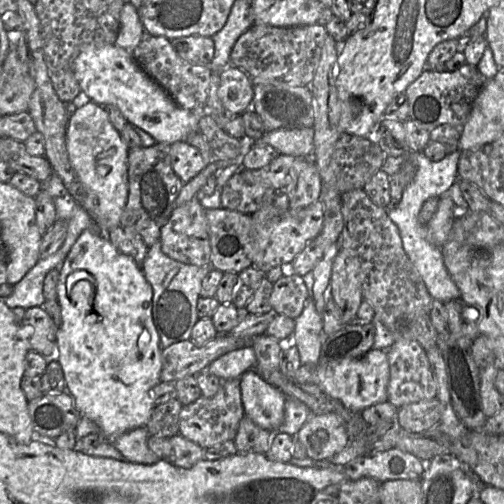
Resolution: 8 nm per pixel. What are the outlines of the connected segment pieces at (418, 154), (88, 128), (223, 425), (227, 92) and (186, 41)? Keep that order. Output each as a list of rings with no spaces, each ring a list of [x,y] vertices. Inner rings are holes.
[[[458,149],[447,154],[442,160],[432,162],[423,151],[407,151],[404,155],[400,156],[386,156],[381,167],[381,169],[391,176],[399,170],[404,158],[408,158],[415,163],[416,173],[412,181],[403,190],[397,207],[393,210],[387,210],[387,214],[398,228],[403,249],[421,276],[429,294],[433,299],[441,302],[460,298],[460,292],[444,265],[441,249],[433,244],[428,233],[428,228],[418,220],[418,215],[422,205],[429,198],[439,198],[448,194],[449,188],[458,180],[458,161],[460,155],[461,150]]]
[[[90,101],[70,114],[66,130],[66,147],[76,175],[95,195],[95,211],[91,218],[100,229],[107,231],[121,225],[121,215],[128,198],[129,147],[111,123],[103,106]]]
[[[239,378],[222,380],[214,396],[200,396],[193,403],[183,405],[179,415],[179,434],[204,449],[210,448],[228,440],[234,440],[239,423],[244,416]]]
[[[231,66],[220,72],[218,96],[230,115],[241,115],[251,108],[254,88],[249,75],[243,70]]]
[[[184,36],[171,40],[176,53],[185,61],[200,66],[210,66],[214,56],[212,37]]]

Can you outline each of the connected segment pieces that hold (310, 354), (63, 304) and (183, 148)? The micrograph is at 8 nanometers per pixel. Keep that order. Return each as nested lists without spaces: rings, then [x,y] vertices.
[[[311,297],[306,299],[301,314],[295,319],[294,332],[289,341],[297,347],[301,365],[318,364],[324,341],[323,319]]]
[[[90,229],[80,234],[59,271],[57,301],[61,309],[61,325],[57,330],[56,344],[65,391],[73,398],[79,414],[95,422],[108,441],[135,428],[145,427],[156,406],[152,391],[161,382],[162,368],[162,348],[153,321],[150,284],[131,256],[121,253],[109,239]]]
[[[185,141],[170,145],[170,159],[174,172],[184,183],[192,180],[210,162],[202,157],[196,147]]]

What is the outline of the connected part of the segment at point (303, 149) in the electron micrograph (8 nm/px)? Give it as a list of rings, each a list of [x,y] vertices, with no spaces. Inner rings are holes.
[[[313,127],[300,129],[276,129],[266,132],[261,141],[274,147],[279,154],[311,157],[314,151]]]

